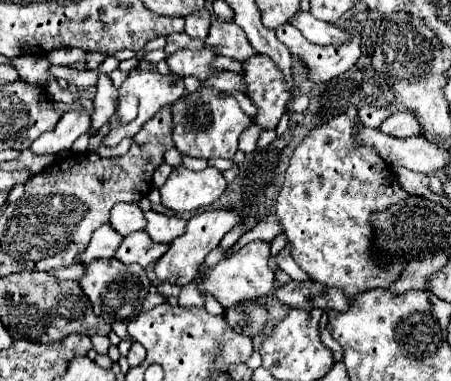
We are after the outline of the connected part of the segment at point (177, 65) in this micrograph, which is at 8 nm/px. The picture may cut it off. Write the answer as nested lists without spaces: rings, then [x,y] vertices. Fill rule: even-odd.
[[[203,48],[201,52],[177,50],[167,58],[167,64],[169,64],[169,70],[179,76],[195,76],[199,80],[205,80],[211,74],[215,74],[215,70],[211,68],[213,58],[215,58],[215,52],[211,52],[211,48]]]

